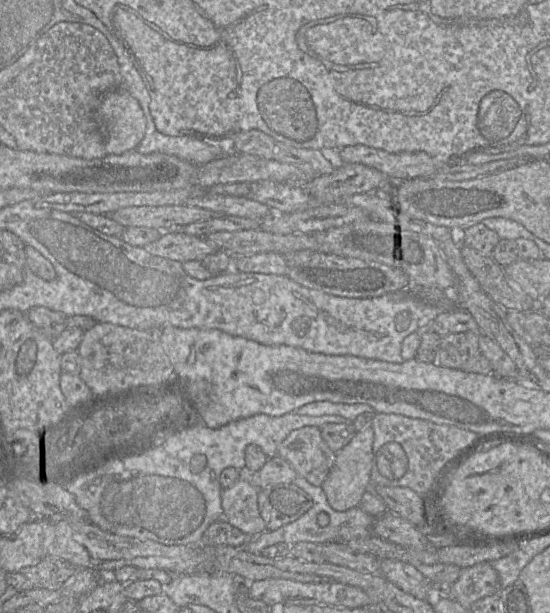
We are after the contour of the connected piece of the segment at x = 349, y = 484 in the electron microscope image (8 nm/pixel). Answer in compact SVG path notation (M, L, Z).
M368 423L354 438L340 451L336 453L335 462L321 485L329 505L335 511L346 511L359 503L363 494L368 489L373 459L374 431L371 423Z

